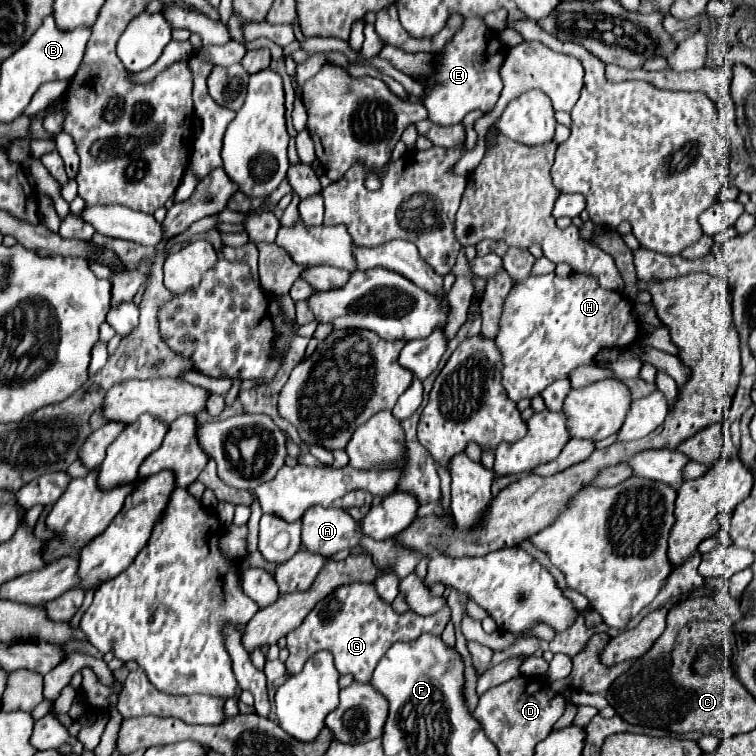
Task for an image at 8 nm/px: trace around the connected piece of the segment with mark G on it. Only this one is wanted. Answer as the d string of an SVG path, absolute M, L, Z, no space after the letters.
M347 584L343 588L337 588L331 596L323 598L313 608L313 612L303 620L303 624L285 636L287 650L289 650L285 668L287 668L287 674L293 676L303 670L303 664L315 652L329 650L335 656L339 674L351 674L355 682L369 684L379 658L395 642L413 642L425 632L441 636L449 620L451 620L449 606L443 606L437 614L431 614L425 618L417 616L411 610L407 610L405 614L397 614L391 608L391 604L379 598L373 584Z

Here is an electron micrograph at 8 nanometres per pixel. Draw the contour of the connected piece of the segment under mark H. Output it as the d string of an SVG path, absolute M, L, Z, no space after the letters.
M571 272L569 276L545 274L533 276L517 282L503 300L503 314L499 320L499 332L495 336L497 350L501 352L501 384L505 394L519 402L523 398L539 396L551 382L569 378L571 372L579 366L599 364L599 354L603 350L627 350L639 342L641 330L633 312L633 304L619 292L605 290L597 284L597 278L591 274Z

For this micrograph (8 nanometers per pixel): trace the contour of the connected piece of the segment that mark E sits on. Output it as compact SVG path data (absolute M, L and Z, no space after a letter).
M465 16L461 30L451 38L447 46L443 46L433 56L433 72L417 78L427 90L427 98L423 106L429 112L429 120L441 126L459 124L465 114L473 110L491 112L495 102L499 100L503 82L499 76L499 68L505 58L505 44L503 40L485 26L483 18L479 16Z

